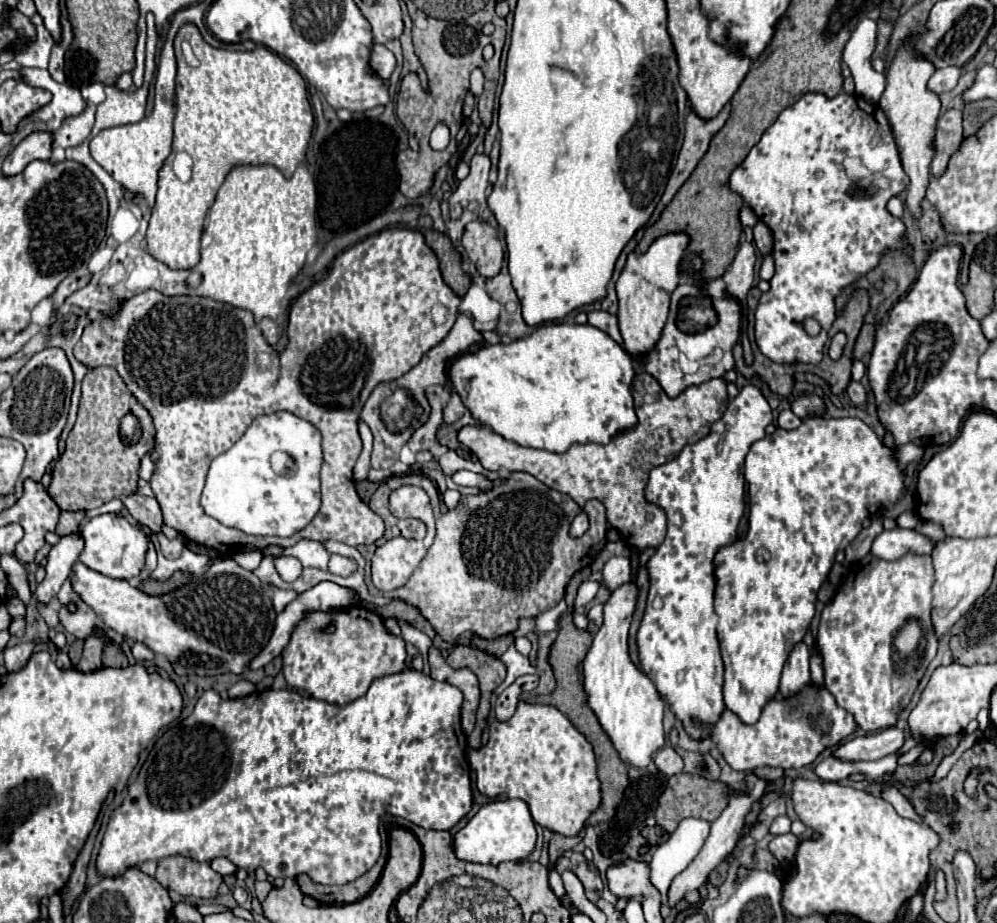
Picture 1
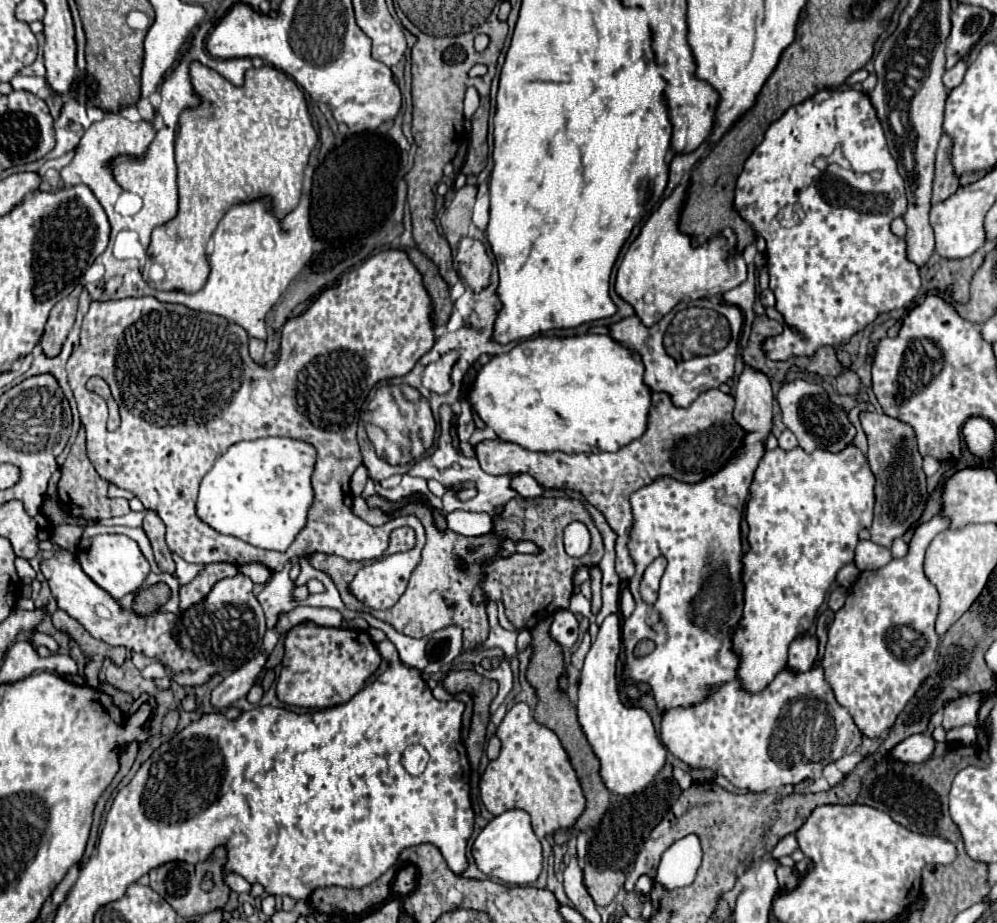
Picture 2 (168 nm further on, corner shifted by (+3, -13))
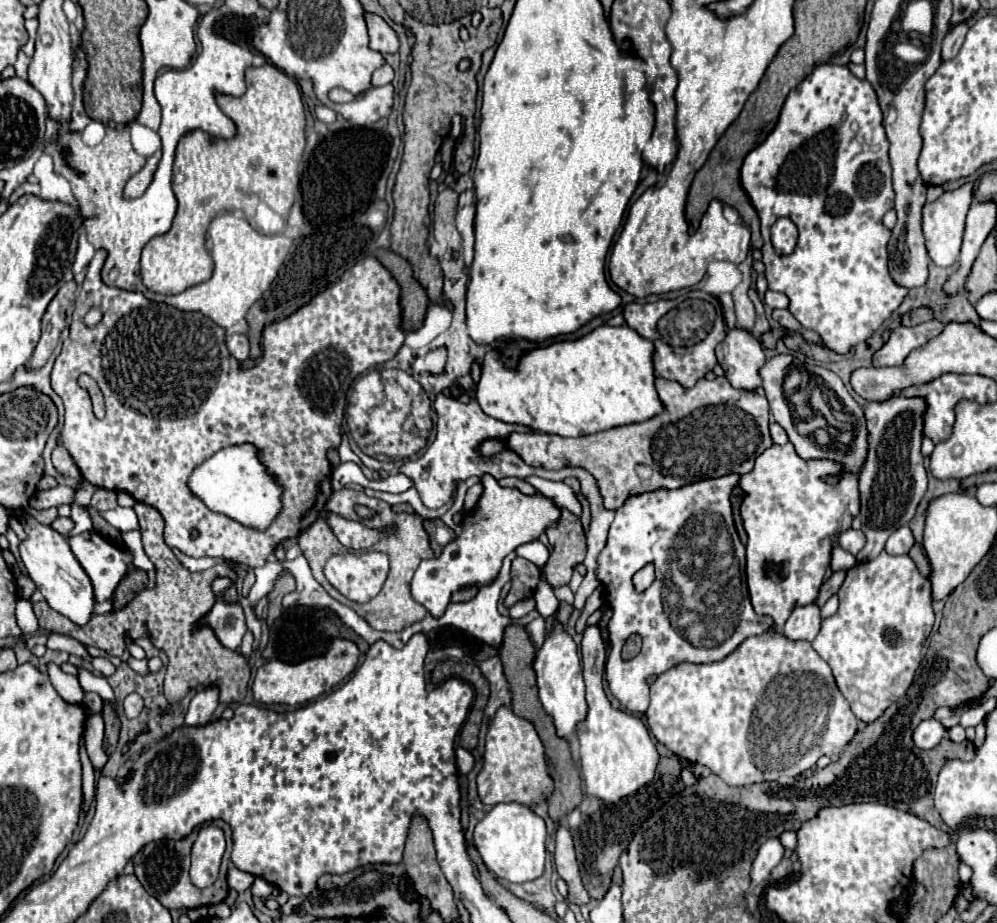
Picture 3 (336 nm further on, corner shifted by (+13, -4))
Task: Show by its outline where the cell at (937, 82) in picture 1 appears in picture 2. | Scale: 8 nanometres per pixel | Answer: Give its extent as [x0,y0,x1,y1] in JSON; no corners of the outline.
[942,60,966,90]

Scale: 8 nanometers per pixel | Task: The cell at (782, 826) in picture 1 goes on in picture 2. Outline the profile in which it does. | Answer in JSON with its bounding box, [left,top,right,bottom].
[772,834,798,860]

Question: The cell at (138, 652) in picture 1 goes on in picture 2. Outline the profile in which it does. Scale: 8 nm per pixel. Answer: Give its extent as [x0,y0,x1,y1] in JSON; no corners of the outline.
[140,662,168,680]

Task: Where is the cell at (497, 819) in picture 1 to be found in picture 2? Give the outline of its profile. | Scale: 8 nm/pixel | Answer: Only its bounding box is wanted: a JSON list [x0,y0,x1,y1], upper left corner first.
[472,810,542,886]

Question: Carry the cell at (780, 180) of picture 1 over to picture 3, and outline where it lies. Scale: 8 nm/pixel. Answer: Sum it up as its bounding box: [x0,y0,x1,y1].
[740,65,908,353]

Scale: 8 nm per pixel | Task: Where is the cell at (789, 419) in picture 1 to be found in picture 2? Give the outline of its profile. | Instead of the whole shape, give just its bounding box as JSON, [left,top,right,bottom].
[778,430,798,451]

